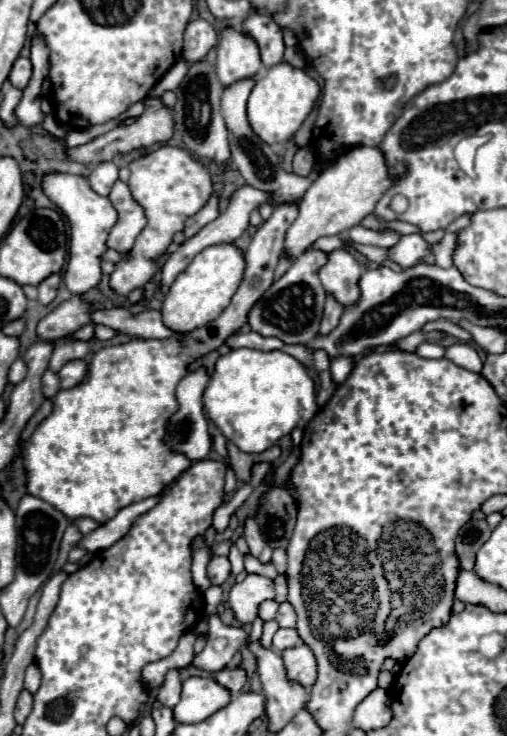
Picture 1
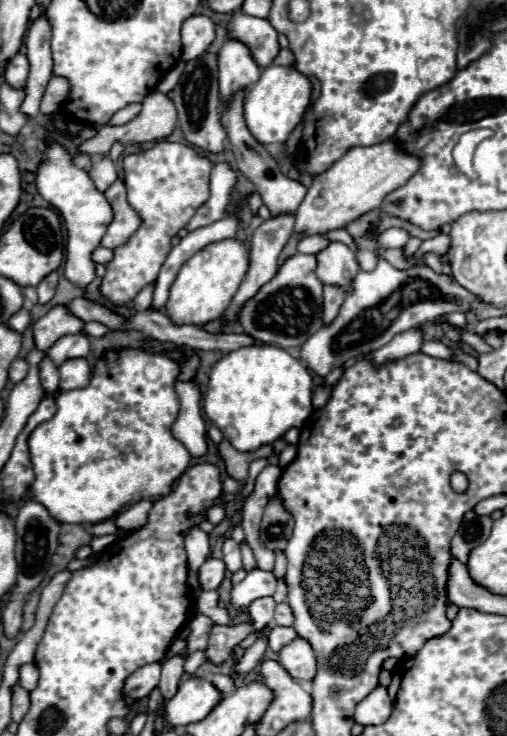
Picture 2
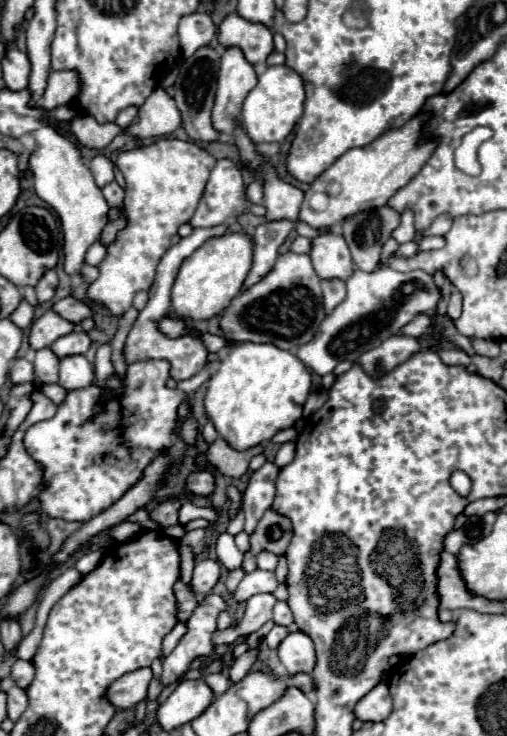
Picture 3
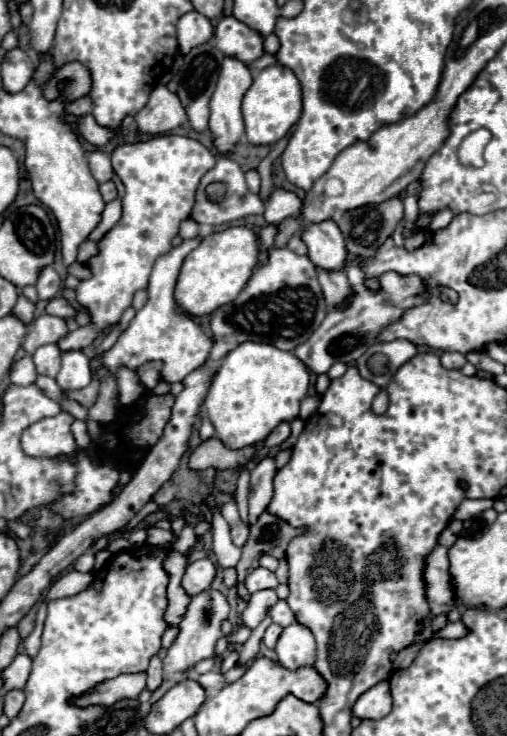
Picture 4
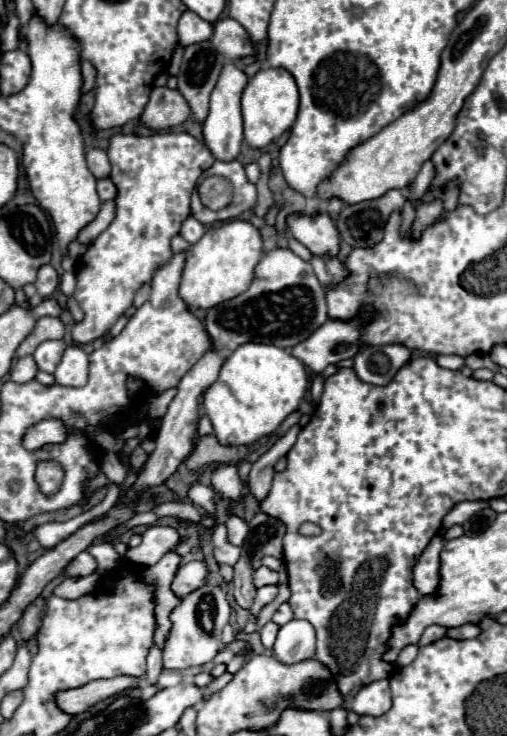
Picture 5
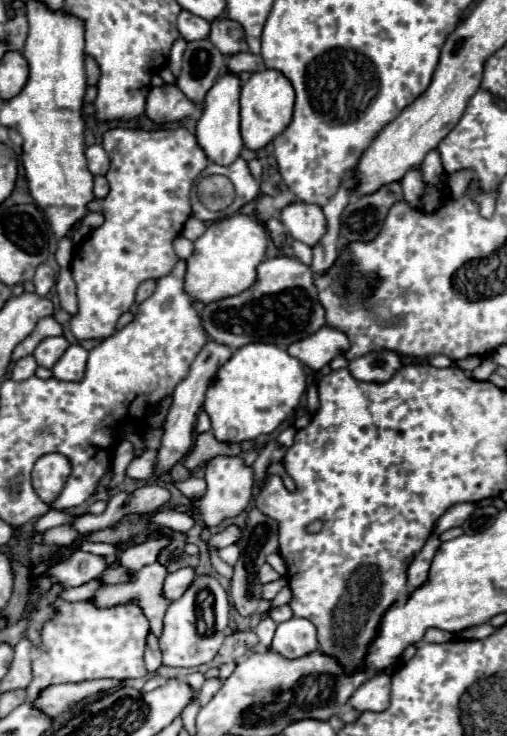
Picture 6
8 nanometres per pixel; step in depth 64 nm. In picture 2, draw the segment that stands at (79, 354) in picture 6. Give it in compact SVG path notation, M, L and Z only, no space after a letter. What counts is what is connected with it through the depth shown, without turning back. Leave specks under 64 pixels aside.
M84 358L66 360L60 366L60 390L84 388L90 380L90 372L92 372L92 368Z

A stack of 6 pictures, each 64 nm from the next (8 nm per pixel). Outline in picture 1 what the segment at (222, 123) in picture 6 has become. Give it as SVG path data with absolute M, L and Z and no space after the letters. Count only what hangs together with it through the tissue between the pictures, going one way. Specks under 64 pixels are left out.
M224 26L220 30L216 60L216 72L220 82L228 86L242 78L256 78L260 70L260 48L256 48L256 40L252 40L252 36L248 36L240 28Z

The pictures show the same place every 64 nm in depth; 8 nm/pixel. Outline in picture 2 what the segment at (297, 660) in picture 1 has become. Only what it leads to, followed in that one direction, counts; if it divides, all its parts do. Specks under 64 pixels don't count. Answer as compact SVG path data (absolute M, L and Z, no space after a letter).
M296 638L278 652L280 664L294 680L312 680L316 676L316 658L304 638Z

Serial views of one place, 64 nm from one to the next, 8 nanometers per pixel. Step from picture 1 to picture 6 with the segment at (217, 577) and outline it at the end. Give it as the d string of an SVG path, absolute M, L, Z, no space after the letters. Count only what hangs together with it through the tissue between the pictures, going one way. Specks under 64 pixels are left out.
M184 566L168 574L164 582L164 596L170 600L178 600L188 590L188 584L192 584L192 580L196 580L196 570L192 566Z

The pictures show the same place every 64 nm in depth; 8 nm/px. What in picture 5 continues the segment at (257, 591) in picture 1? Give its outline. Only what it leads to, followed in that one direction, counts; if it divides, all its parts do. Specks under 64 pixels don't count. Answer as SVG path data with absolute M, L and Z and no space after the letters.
M260 566L254 576L252 576L252 582L256 588L262 588L262 586L268 586L268 584L278 584L278 572L266 568L266 566Z

